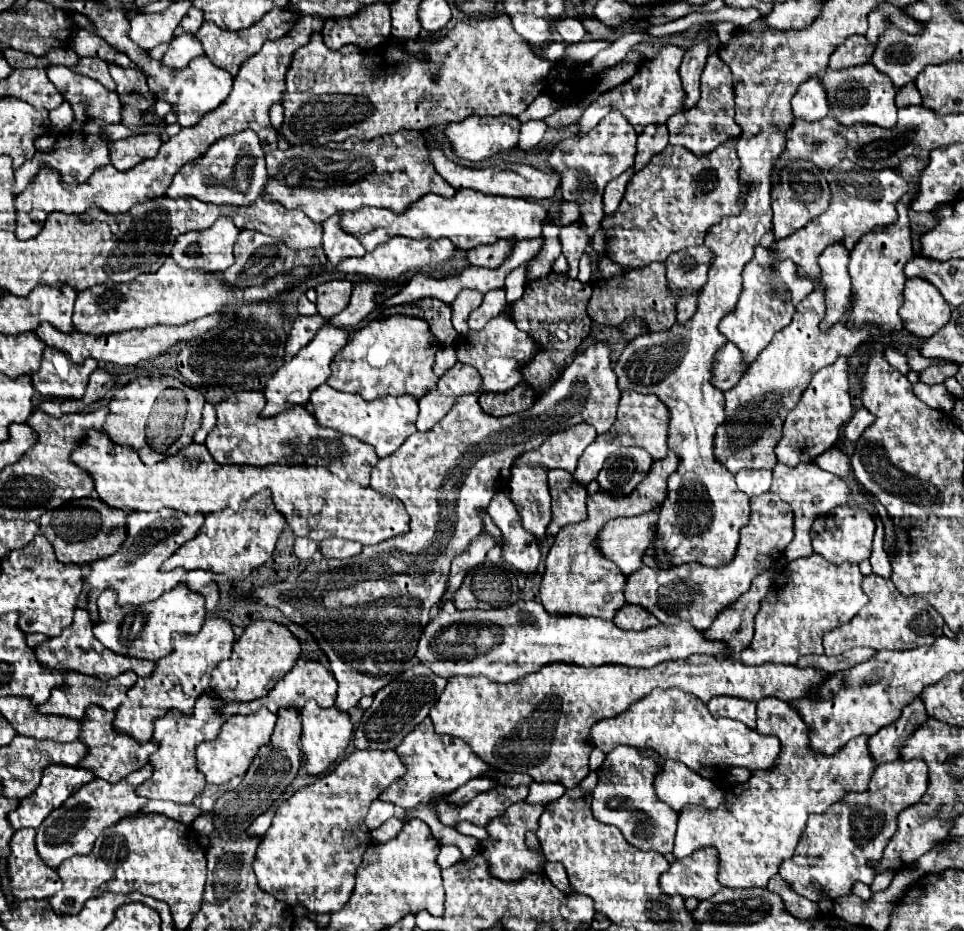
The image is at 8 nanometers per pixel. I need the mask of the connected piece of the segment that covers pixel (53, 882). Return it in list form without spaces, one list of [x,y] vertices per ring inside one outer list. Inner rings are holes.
[[[21,828],[13,834],[11,840],[11,854],[7,858],[9,862],[9,878],[11,878],[11,892],[15,898],[51,898],[61,890],[61,878],[55,868],[49,868],[39,856],[35,848],[35,830],[33,828]]]

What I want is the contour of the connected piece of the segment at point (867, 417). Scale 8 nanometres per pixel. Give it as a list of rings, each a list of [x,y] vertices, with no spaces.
[[[859,408],[853,414],[853,418],[849,420],[849,424],[845,426],[845,438],[847,440],[857,440],[871,422],[873,422],[873,414],[867,408]]]

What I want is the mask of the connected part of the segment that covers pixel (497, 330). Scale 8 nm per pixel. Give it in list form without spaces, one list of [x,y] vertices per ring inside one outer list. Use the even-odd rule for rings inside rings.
[[[501,314],[489,320],[483,330],[469,332],[465,338],[461,338],[457,346],[457,360],[479,370],[479,374],[483,376],[483,392],[507,392],[523,380],[519,368],[533,358],[537,348],[539,346],[527,332],[519,330],[509,316]]]

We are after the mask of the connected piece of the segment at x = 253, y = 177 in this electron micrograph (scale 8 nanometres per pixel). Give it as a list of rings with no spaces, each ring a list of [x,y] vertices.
[[[247,128],[237,132],[237,136],[227,136],[225,140],[217,140],[217,144],[209,146],[209,152],[195,160],[193,164],[185,164],[177,176],[173,176],[171,186],[167,188],[169,198],[183,198],[193,196],[203,202],[213,204],[231,204],[231,206],[247,206],[255,202],[265,188],[267,168],[265,168],[265,152],[261,148],[259,136]]]

